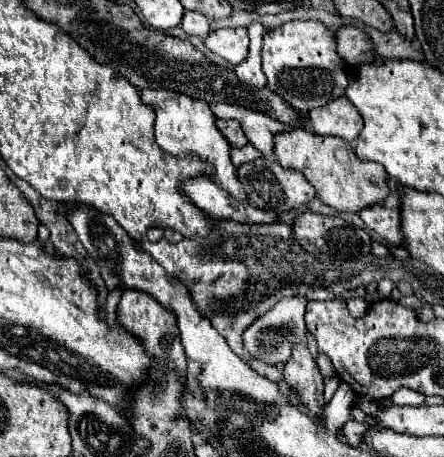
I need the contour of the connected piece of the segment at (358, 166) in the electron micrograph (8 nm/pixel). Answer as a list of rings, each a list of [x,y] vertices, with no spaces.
[[[297,127],[285,135],[275,135],[275,157],[285,169],[303,173],[315,187],[319,199],[337,211],[359,213],[367,207],[381,205],[391,193],[387,171],[379,163],[359,161],[351,143],[339,137],[321,137]]]

